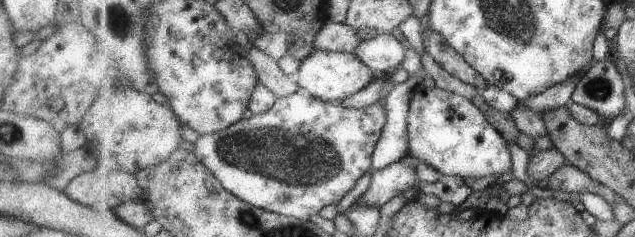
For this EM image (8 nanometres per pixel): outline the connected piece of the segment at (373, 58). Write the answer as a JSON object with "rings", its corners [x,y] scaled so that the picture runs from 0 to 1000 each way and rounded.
{"rings":[[[616,135],[602,139],[586,169],[575,169],[559,224],[578,262],[595,312],[614,312],[633,283],[643,203]]]}

